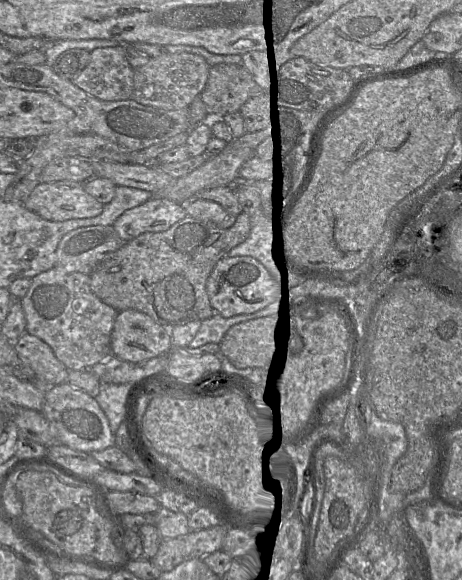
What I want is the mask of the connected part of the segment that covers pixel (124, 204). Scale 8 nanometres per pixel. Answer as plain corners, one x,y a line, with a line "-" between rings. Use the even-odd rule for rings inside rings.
115,186
113,199
103,205
102,212
92,218
78,219
87,226
108,226
113,225
114,221
125,211
146,202
152,194
146,190
141,190
127,186

